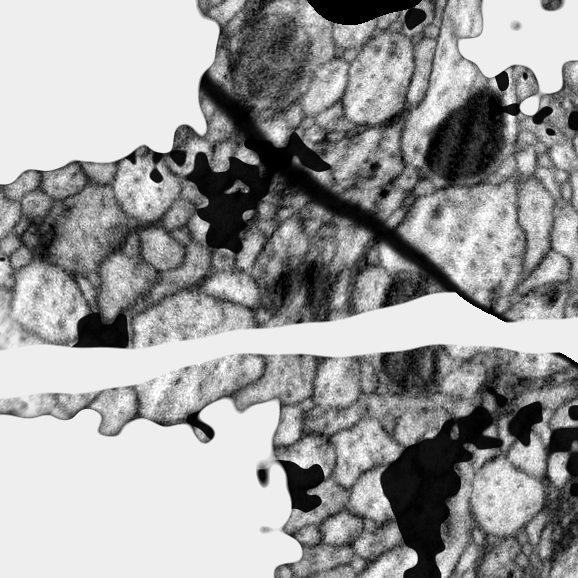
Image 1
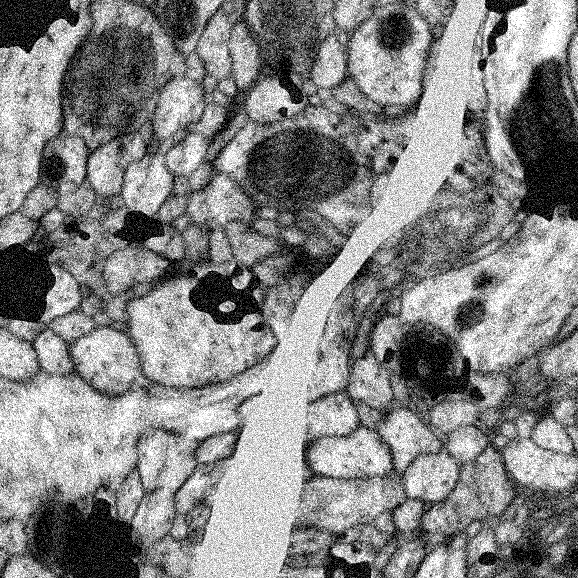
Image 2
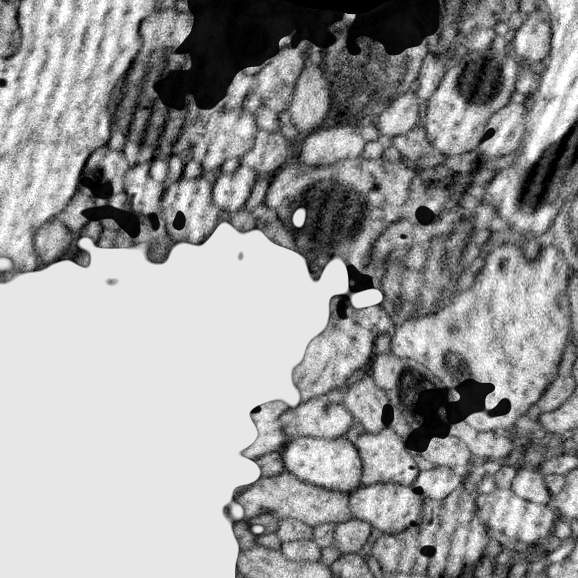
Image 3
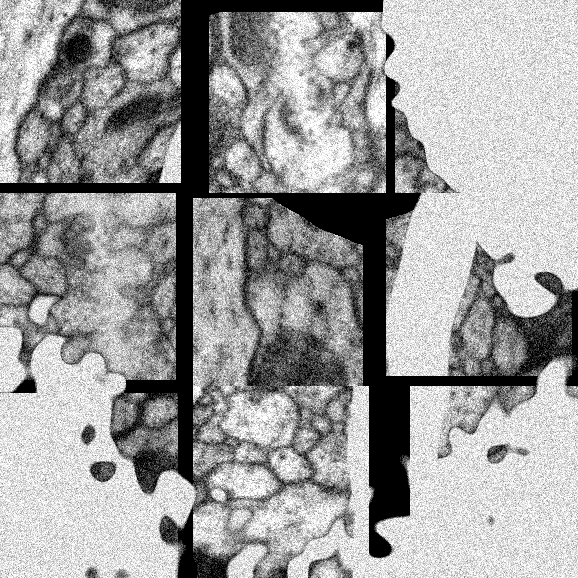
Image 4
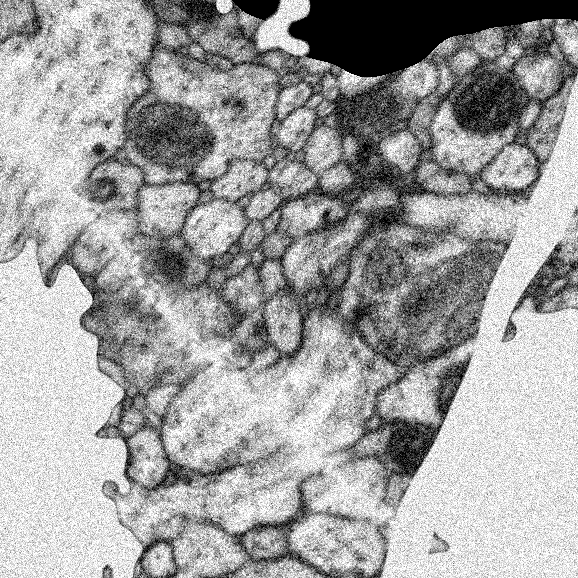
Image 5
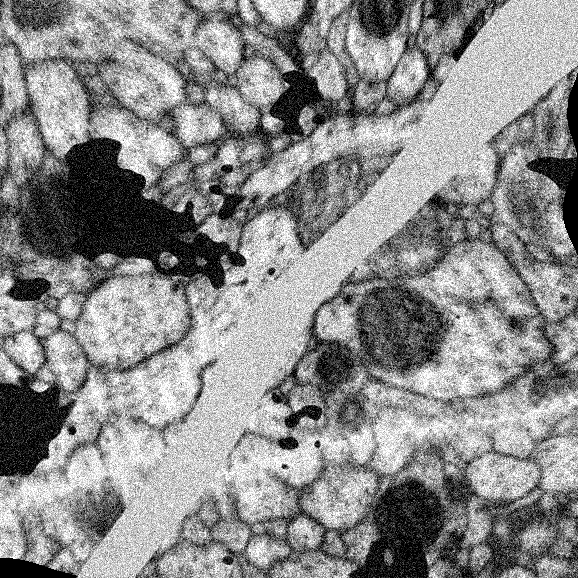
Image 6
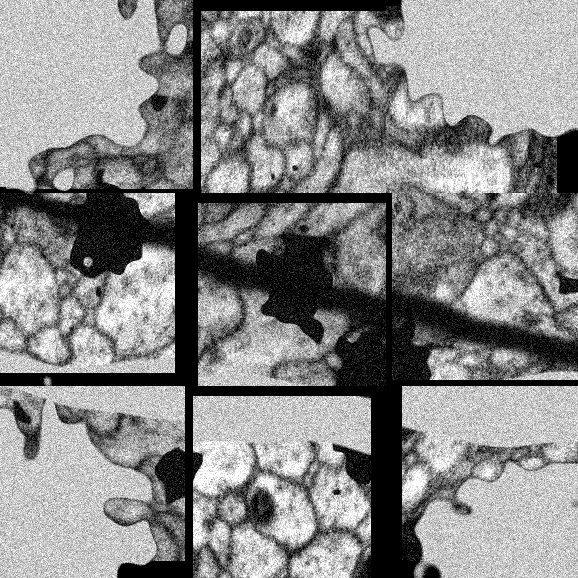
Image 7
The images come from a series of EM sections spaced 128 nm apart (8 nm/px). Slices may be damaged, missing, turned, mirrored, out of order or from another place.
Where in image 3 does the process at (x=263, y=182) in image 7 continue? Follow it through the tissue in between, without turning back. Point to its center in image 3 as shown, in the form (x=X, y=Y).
(x=269, y=154)

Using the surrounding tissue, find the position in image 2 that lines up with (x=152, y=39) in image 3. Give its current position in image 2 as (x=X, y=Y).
(x=101, y=18)

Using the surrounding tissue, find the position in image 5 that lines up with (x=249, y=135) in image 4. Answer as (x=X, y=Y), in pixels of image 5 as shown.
(x=417, y=123)

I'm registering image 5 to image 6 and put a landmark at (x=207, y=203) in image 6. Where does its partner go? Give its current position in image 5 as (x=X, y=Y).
(x=269, y=270)

